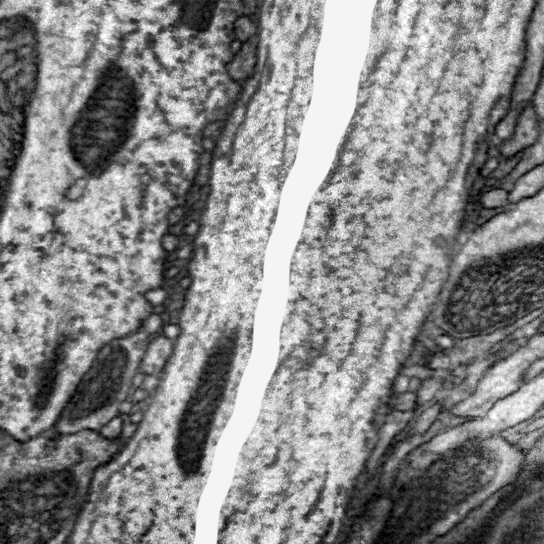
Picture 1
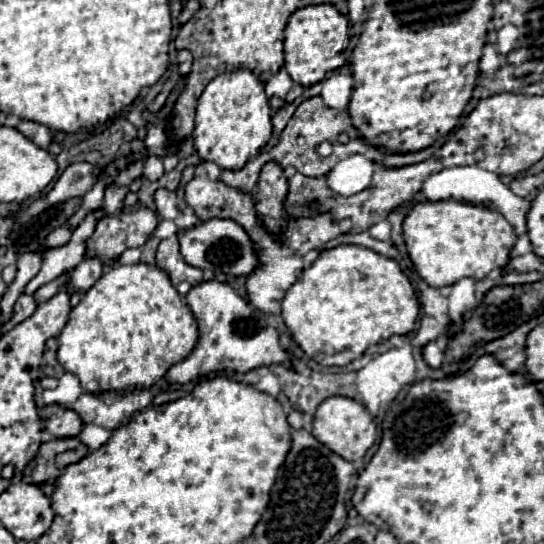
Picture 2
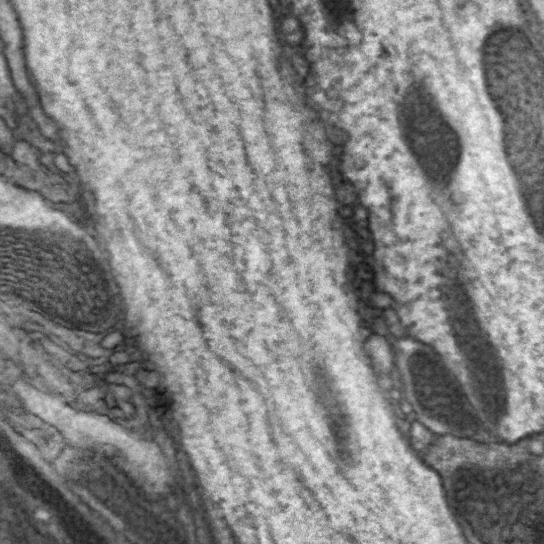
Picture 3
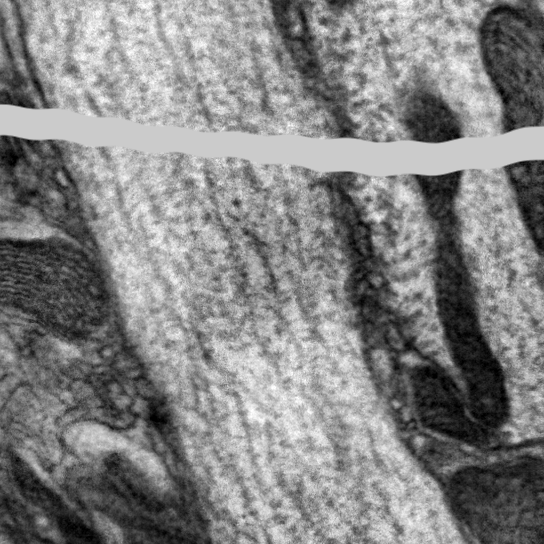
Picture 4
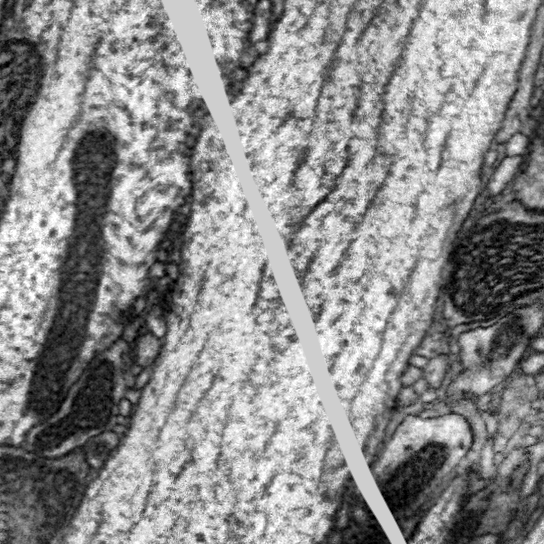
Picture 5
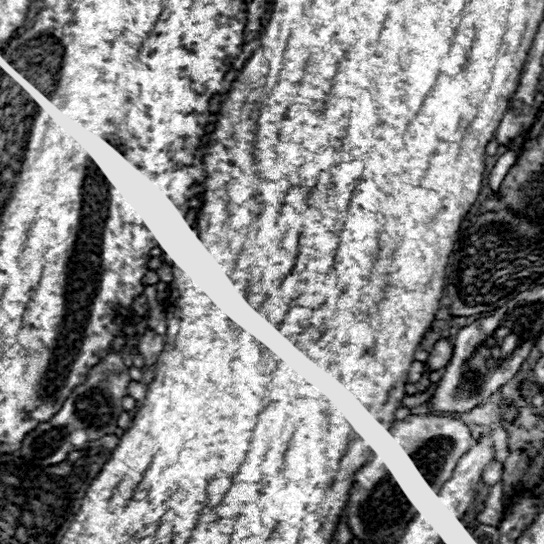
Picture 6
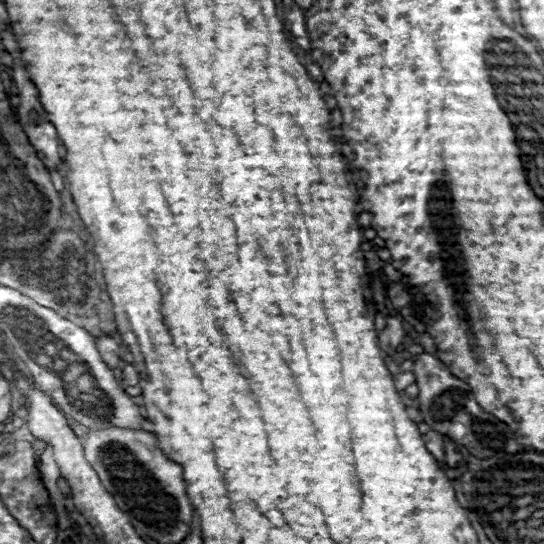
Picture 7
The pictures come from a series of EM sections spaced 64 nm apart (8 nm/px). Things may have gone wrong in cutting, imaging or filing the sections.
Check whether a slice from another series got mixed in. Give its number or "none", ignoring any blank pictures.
2

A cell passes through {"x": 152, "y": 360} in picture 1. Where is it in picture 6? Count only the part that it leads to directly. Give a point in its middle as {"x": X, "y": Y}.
{"x": 151, "y": 344}

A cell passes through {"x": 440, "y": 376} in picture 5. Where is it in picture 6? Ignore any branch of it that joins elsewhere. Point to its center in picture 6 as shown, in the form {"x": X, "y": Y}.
{"x": 438, "y": 359}

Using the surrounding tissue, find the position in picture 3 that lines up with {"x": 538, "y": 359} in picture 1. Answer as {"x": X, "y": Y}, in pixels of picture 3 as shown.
{"x": 20, "y": 354}

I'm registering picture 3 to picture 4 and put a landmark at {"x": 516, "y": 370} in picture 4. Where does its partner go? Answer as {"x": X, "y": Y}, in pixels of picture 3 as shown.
{"x": 516, "y": 357}

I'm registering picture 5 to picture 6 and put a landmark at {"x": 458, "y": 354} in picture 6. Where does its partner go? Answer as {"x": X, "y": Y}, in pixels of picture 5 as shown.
{"x": 457, "y": 358}

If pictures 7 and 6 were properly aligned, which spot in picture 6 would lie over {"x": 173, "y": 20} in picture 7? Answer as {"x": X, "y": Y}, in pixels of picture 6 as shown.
{"x": 376, "y": 15}

